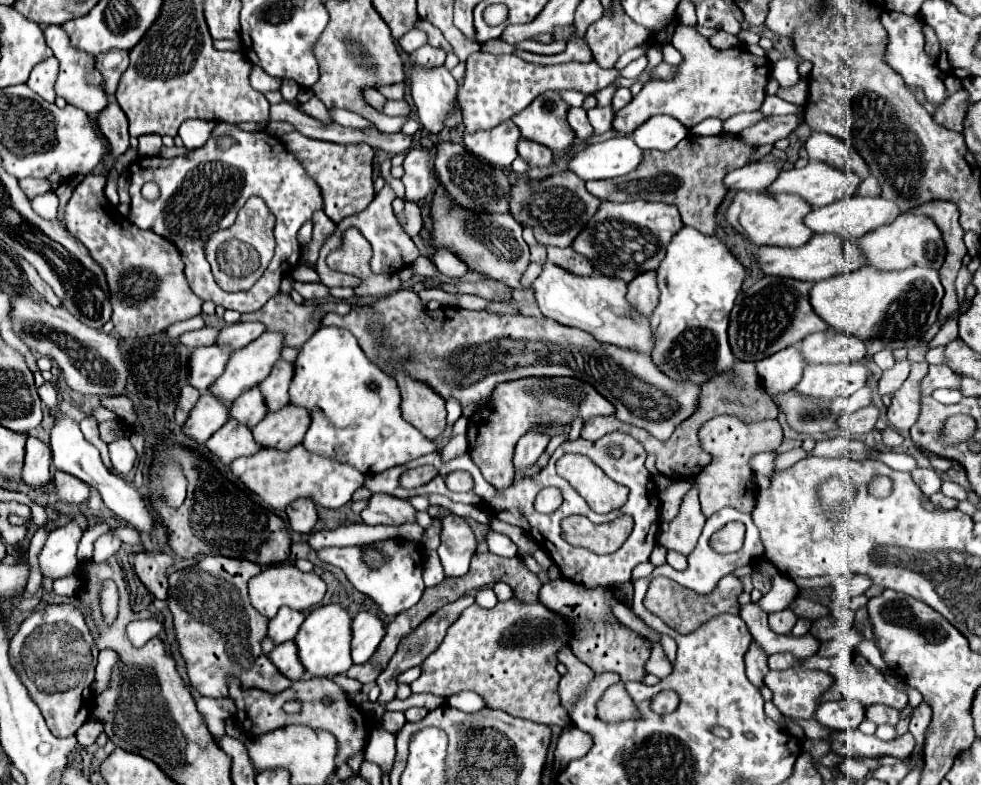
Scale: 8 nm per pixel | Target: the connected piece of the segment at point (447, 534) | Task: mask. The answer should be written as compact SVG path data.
M446 515L442 521L438 555L446 577L460 577L468 571L470 557L476 551L476 541L472 529L464 519Z

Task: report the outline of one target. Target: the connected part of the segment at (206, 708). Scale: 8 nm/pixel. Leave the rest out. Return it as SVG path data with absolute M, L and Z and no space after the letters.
M200 697L196 701L198 711L204 715L210 733L214 739L222 739L226 735L224 731L224 721L235 714L235 703L230 699L211 699L210 697Z

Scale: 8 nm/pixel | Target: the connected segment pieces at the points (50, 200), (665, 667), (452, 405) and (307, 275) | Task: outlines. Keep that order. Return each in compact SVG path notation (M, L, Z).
M50 191L50 193L44 193L44 195L38 195L32 199L32 209L48 219L48 221L54 221L56 219L56 209L58 209L58 197Z
M651 643L651 655L645 664L645 670L648 674L656 675L656 677L666 677L672 671L670 661L666 659L662 646L659 643Z
M450 397L450 399L446 399L446 409L448 409L448 423L454 425L458 421L458 417L462 415L462 407L460 407L460 403L456 403L454 397Z
M298 265L298 267L292 271L292 279L294 279L294 281L318 281L318 275L314 273L312 267L308 267L308 265Z

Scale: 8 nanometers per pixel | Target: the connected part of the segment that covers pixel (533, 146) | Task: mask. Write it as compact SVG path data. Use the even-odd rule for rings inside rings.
M520 139L518 141L518 153L530 167L548 167L552 163L552 151L544 145L538 145L534 141Z

